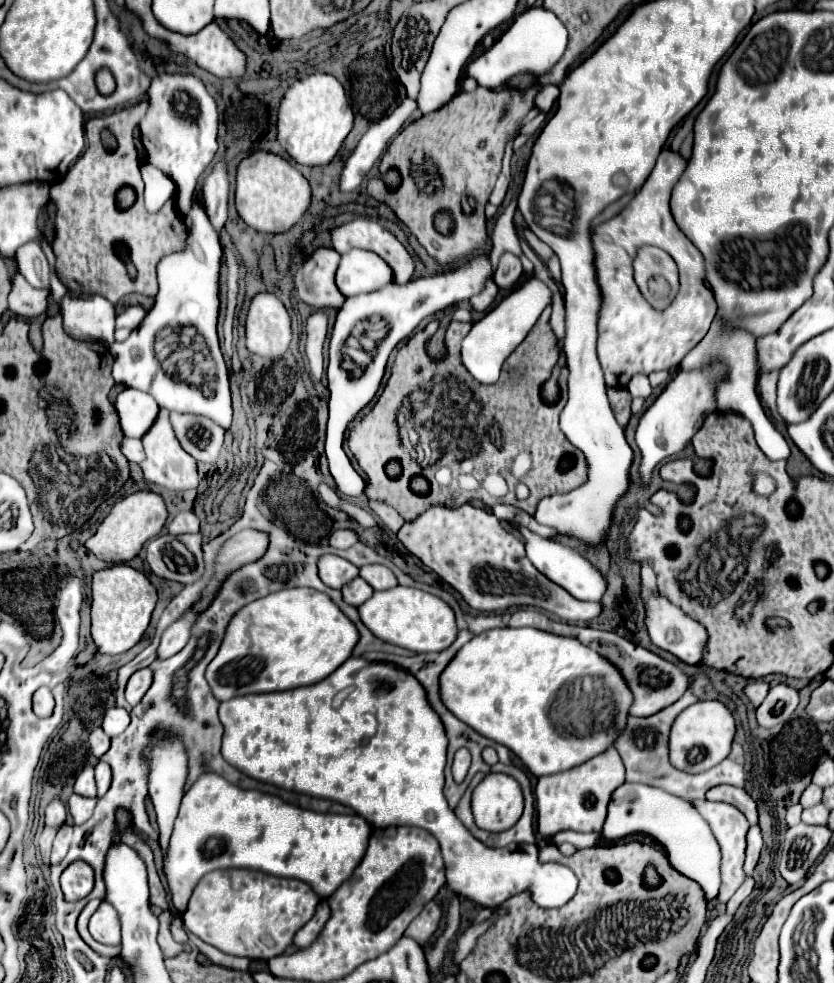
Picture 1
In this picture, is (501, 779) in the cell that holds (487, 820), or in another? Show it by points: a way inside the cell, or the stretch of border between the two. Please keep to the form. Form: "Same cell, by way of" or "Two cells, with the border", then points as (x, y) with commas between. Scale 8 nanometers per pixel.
Same cell, by way of (491, 809), (505, 802)

